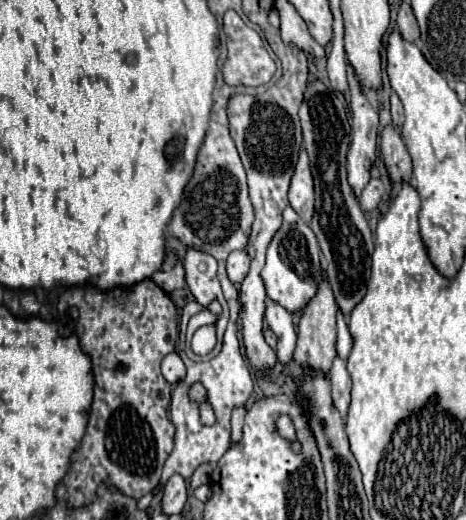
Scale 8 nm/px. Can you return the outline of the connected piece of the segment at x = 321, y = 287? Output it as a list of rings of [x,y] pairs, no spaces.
[[[321,279],[317,283],[317,293],[315,297],[309,299],[309,303],[303,309],[301,321],[299,321],[299,329],[297,329],[297,349],[293,353],[295,363],[301,365],[311,365],[313,369],[323,369],[329,371],[331,361],[335,359],[335,337],[337,337],[337,329],[335,329],[335,317],[337,317],[337,309],[335,309],[335,299],[329,287],[327,279]]]

